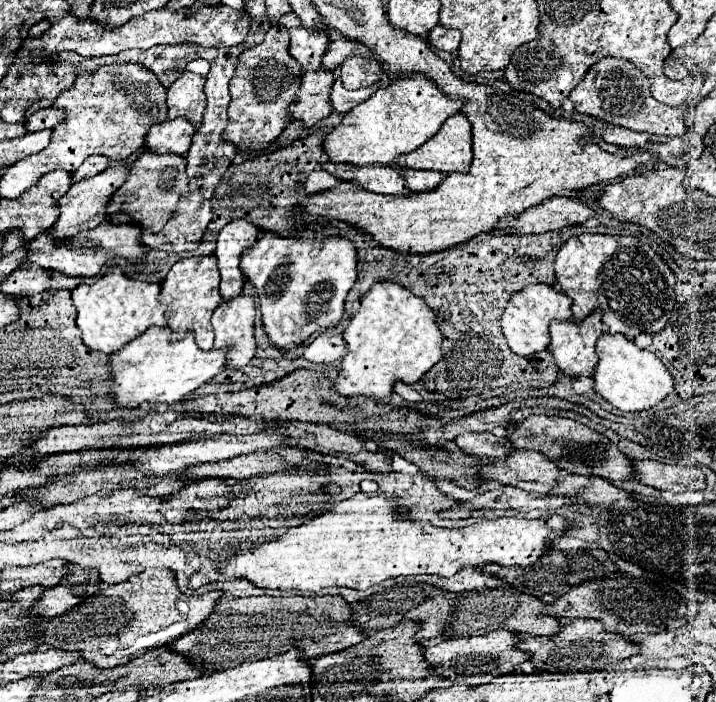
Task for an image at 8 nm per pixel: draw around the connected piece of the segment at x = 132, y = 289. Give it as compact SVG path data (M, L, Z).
M118 264L108 266L106 274L98 276L94 284L80 284L72 290L72 302L78 308L76 324L82 330L82 340L88 348L112 354L138 338L150 326L166 326L164 306L158 300L160 284L142 280L142 276L128 276Z

